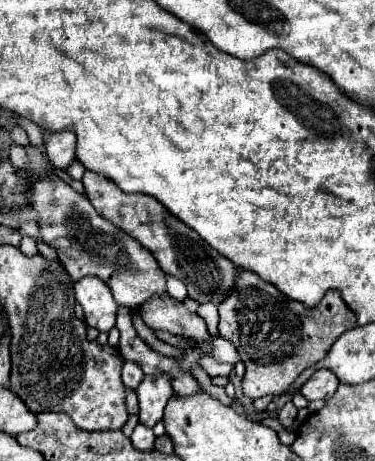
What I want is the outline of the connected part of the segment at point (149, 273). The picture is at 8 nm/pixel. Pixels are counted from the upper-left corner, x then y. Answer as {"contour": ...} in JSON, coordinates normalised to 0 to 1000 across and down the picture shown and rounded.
{"contour":[[[93,317],[72,321],[72,338],[83,347],[83,364],[72,364],[88,434],[83,443],[93,443],[93,456],[109,469],[109,512],[152,542],[157,568],[179,586],[184,603],[195,612],[227,599],[269,603],[296,625],[307,655],[339,668],[371,668],[413,642],[445,642],[440,590],[419,573],[413,555],[360,516],[339,512],[323,495],[275,473],[232,425],[200,416],[179,395],[152,386]]]}

